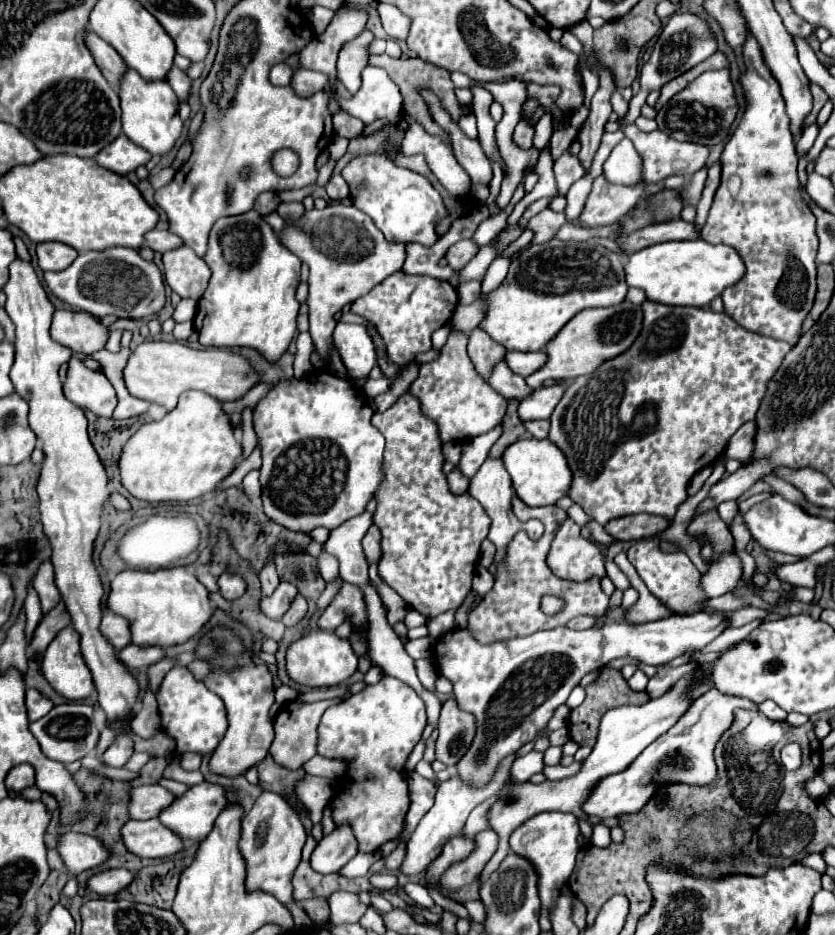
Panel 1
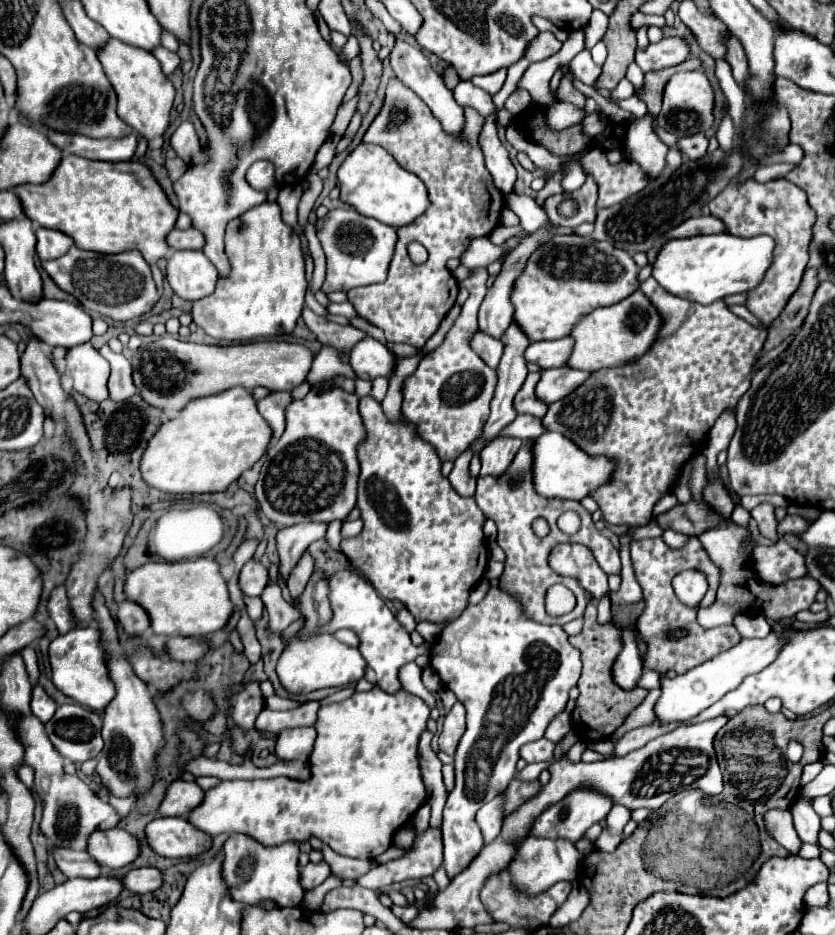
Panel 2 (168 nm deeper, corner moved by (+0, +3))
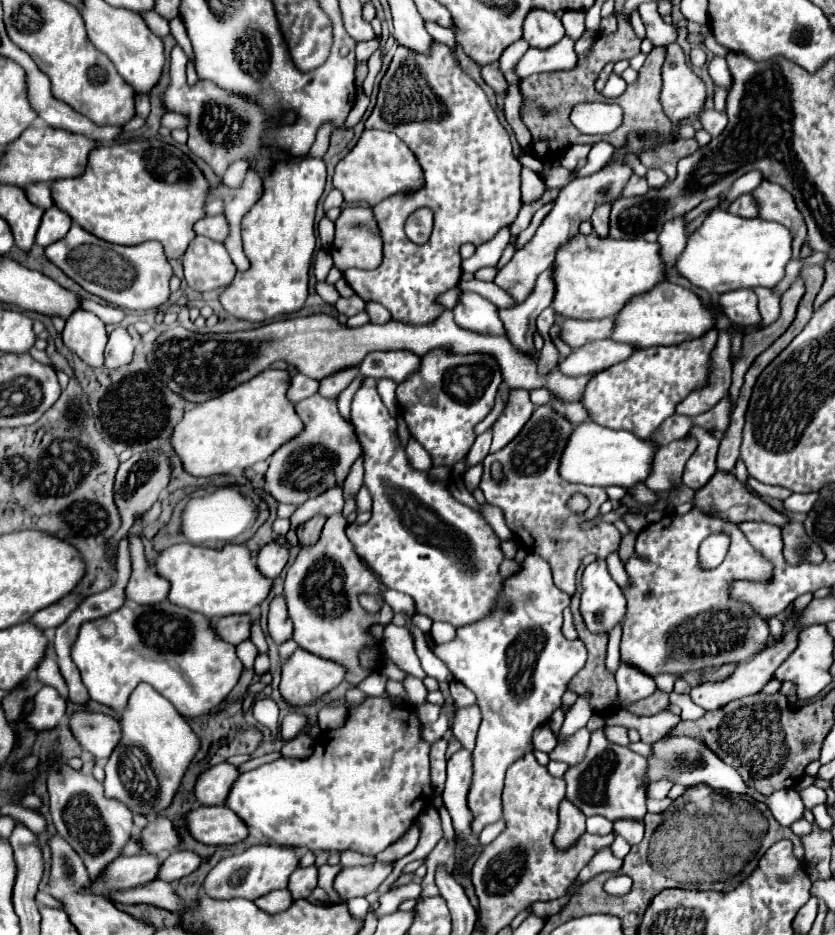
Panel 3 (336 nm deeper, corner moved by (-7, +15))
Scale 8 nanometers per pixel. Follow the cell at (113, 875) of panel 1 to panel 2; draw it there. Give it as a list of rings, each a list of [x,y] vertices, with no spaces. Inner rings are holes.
[[[135,868],[125,874],[125,886],[135,894],[155,892],[163,886],[163,872],[159,868]]]

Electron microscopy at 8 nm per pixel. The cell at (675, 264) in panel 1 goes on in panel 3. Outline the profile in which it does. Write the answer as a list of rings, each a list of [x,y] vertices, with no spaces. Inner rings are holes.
[[[719,195],[719,205],[708,214],[700,228],[686,236],[686,246],[676,260],[676,272],[688,278],[694,286],[708,290],[712,296],[732,292],[738,288],[776,286],[784,268],[792,256],[792,236],[790,230],[778,222],[768,222],[760,218],[740,218],[726,210],[720,210],[725,195]]]

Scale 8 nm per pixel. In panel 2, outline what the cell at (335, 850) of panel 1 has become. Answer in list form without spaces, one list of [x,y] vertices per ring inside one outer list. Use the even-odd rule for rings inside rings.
[[[309,862],[303,870],[301,870],[301,888],[303,890],[313,890],[317,888],[319,884],[323,884],[327,878],[329,878],[331,870],[329,870],[329,864],[327,862],[321,862],[321,864],[313,864]]]

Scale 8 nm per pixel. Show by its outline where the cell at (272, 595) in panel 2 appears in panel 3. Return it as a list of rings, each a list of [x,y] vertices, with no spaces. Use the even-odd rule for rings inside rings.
[[[276,596],[270,602],[270,612],[268,612],[268,632],[276,644],[282,644],[284,640],[292,638],[292,620],[288,616],[288,606],[282,596]]]

